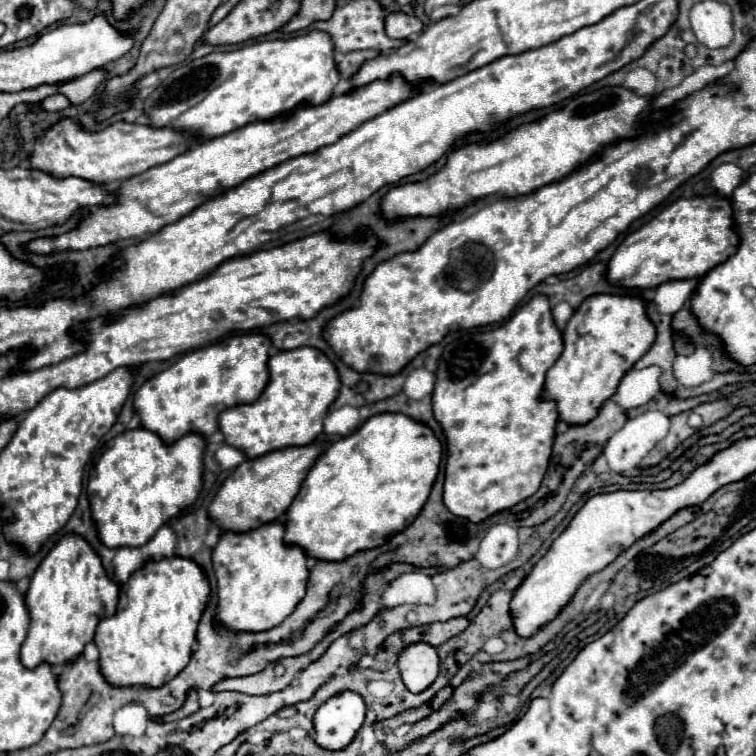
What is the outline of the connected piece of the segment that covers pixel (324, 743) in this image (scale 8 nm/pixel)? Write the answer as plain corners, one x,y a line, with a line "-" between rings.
344,692
324,702
314,714
314,740
324,750
342,750
356,738
366,714
358,694

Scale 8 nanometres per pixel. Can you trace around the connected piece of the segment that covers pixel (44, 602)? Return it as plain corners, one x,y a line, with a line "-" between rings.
68,534
36,568
24,602
30,614
30,628
20,648
20,662
30,670
42,662
56,666
78,658
84,646
92,642
98,622
116,612
118,584
106,574
90,544
76,534

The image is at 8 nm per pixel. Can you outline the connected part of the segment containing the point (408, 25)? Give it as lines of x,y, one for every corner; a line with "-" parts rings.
390,12
384,20
384,28
386,28
386,34
390,38
410,38
414,34
420,34
424,24
420,18
416,16
408,16
404,12

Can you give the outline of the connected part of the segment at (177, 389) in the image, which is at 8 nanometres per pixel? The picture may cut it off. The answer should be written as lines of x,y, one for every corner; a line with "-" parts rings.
234,334
216,344
182,354
168,370
146,380
134,394
134,412
140,416
140,426
158,434
164,444
174,444
186,434
200,434
208,438
218,430
218,414
238,404
254,402
268,384
268,350
272,342
264,334

